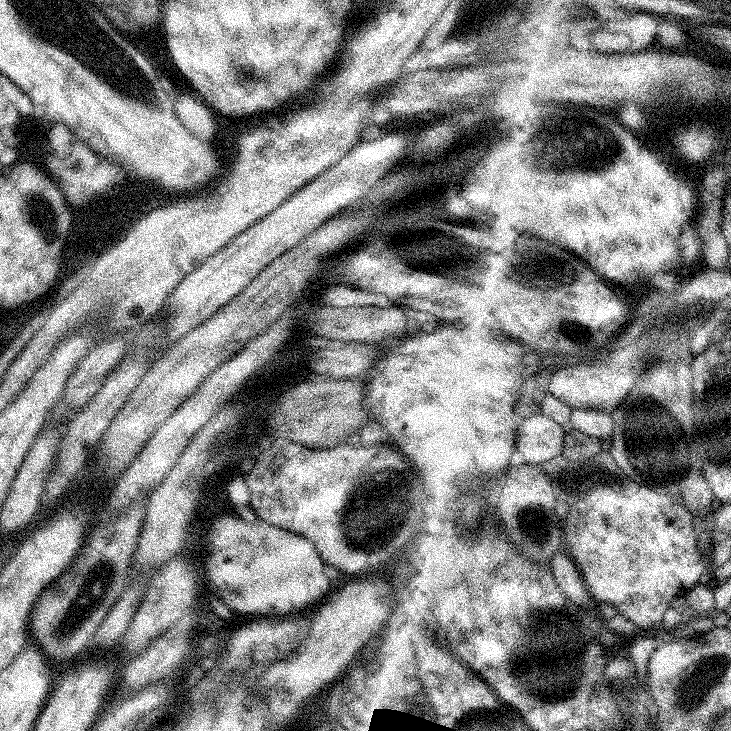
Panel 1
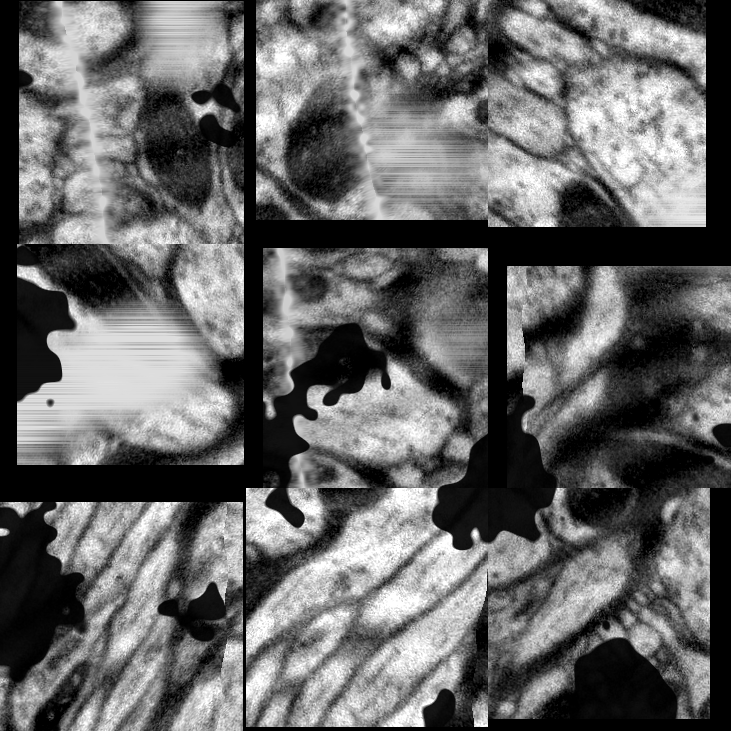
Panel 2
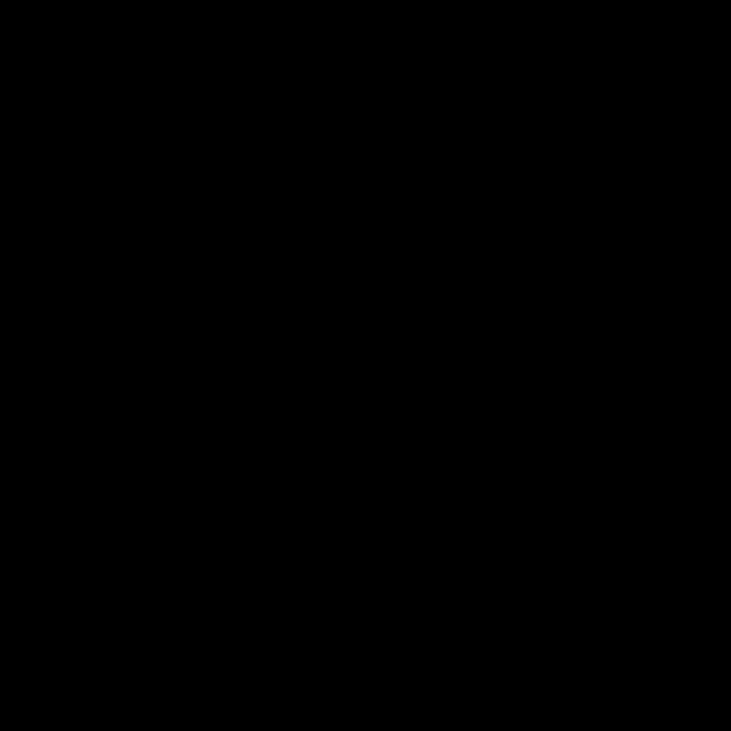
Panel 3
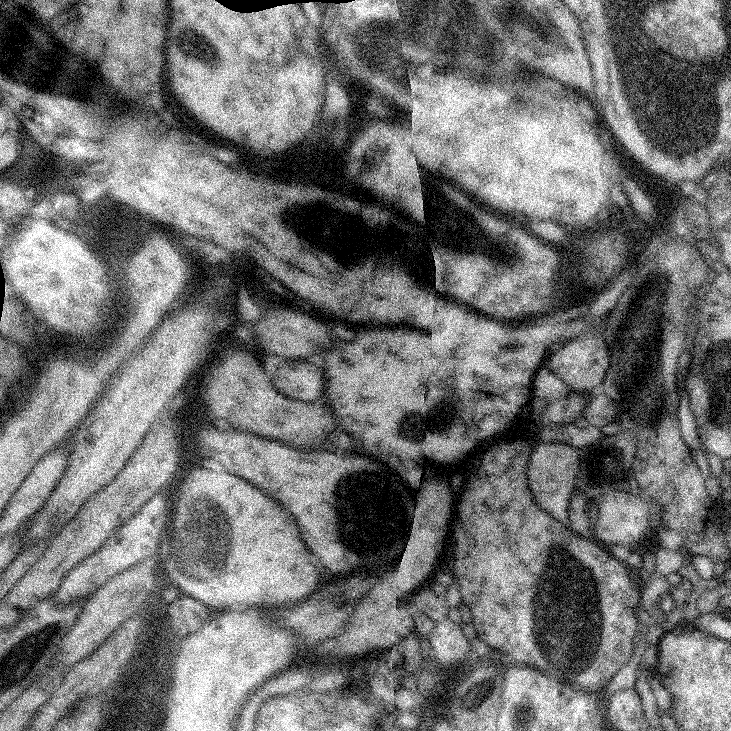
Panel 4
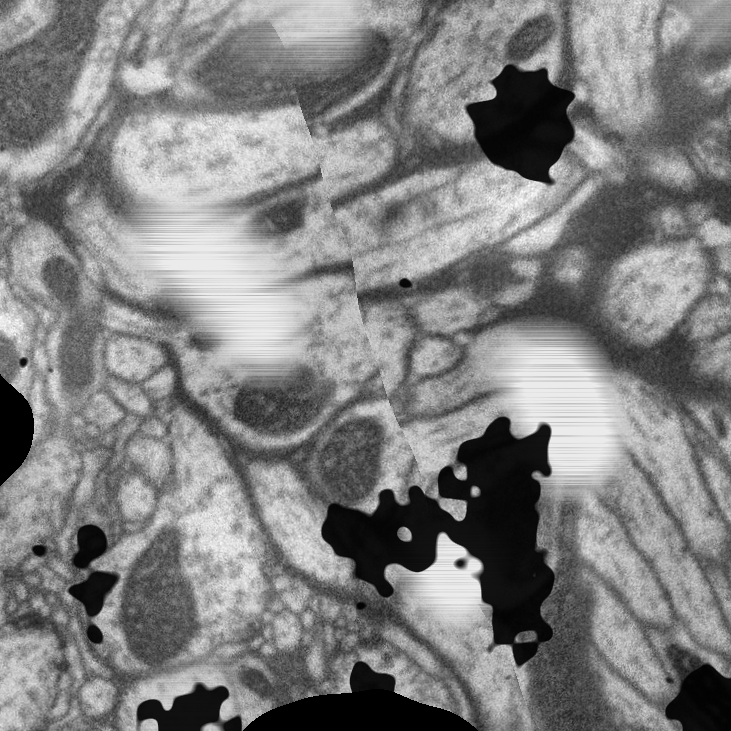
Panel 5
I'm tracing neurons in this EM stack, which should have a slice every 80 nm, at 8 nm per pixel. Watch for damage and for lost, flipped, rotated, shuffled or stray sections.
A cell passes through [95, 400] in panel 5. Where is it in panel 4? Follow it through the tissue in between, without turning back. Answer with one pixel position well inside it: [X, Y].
[600, 409]

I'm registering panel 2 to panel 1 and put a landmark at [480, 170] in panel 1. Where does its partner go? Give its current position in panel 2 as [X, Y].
[720, 388]

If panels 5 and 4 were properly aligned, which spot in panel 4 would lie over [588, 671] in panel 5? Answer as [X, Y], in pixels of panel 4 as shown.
[124, 657]

